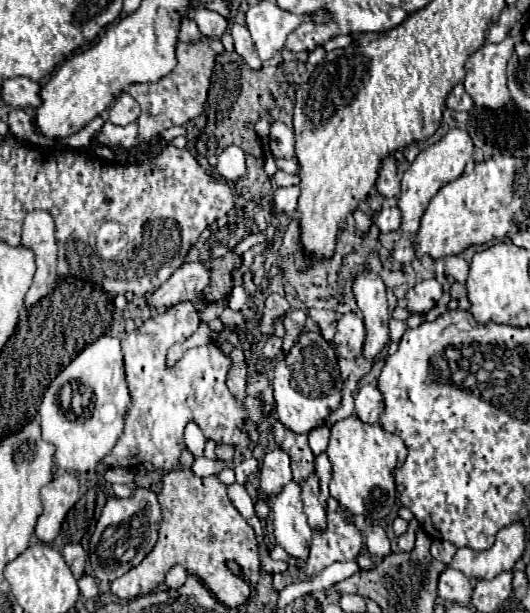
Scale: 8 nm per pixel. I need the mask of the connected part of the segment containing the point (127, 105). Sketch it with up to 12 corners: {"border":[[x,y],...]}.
{"border":[[122,90],[110,108],[110,122],[126,126],[140,116],[138,102]]}

